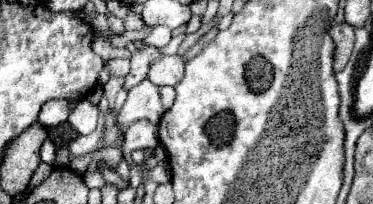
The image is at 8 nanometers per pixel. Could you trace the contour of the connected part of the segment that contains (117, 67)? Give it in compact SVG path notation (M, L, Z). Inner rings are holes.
M128 58L110 60L105 63L105 67L110 68L110 72L116 74L116 76L126 76L130 71L130 60L128 60Z

